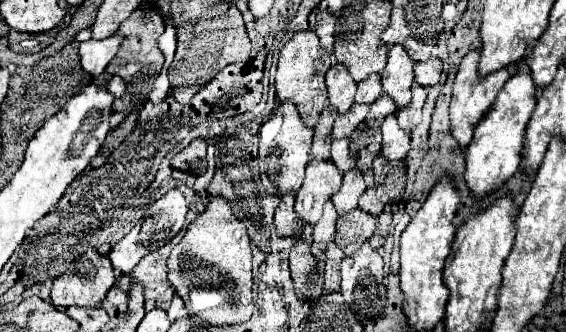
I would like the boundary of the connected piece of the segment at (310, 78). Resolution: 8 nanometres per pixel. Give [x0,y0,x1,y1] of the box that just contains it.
[277,31,331,127]

